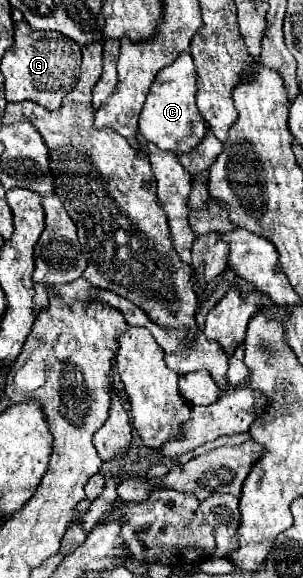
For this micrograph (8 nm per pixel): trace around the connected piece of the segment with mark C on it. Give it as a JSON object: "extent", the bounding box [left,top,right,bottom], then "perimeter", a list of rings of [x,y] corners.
{"extent":[140,52,206,156],"perimeter":[[[188,52],[158,72],[140,114],[140,134],[146,138],[146,142],[152,142],[158,148],[178,156],[194,150],[200,144],[200,140],[206,136],[206,124],[196,108],[196,90],[196,68]]]}

